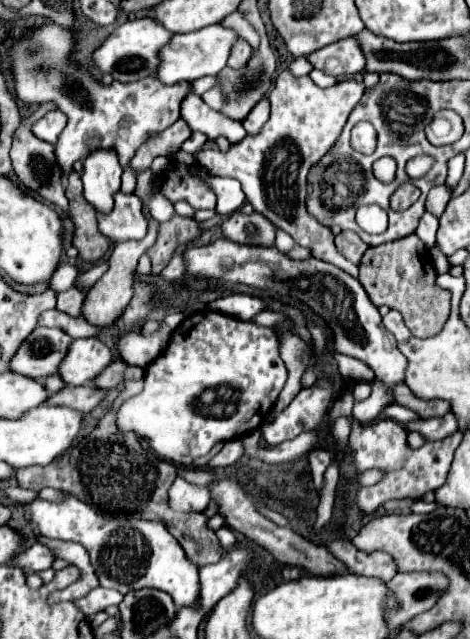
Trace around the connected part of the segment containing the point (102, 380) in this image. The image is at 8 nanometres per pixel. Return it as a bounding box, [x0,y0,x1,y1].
[94,361,144,389]

